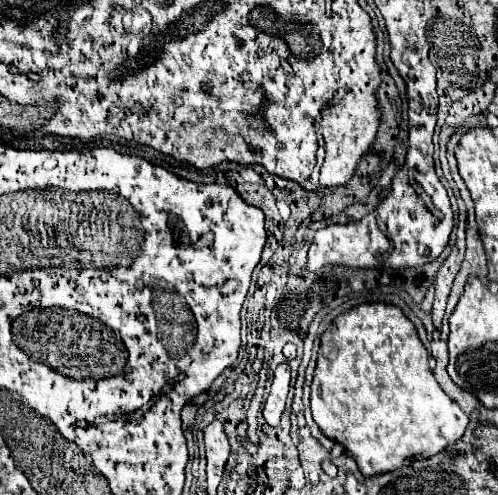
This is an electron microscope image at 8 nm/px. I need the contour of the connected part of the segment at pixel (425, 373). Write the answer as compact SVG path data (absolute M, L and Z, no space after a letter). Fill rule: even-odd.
M364 303L364 305L352 307L350 311L338 315L334 319L332 327L322 333L322 345L320 345L320 351L318 351L318 365L316 365L316 371L314 371L312 397L310 397L310 401L312 401L312 417L318 423L318 427L322 429L322 433L328 439L334 439L334 441L342 443L354 455L360 471L364 475L368 475L368 477L378 475L378 473L386 473L386 471L400 469L404 459L410 459L410 457L432 457L438 451L444 451L448 445L456 443L464 435L466 425L468 425L466 413L438 387L438 381L434 379L434 373L428 367L428 351L420 343L412 321L402 313L402 309L398 309L394 305L386 305L386 303Z

